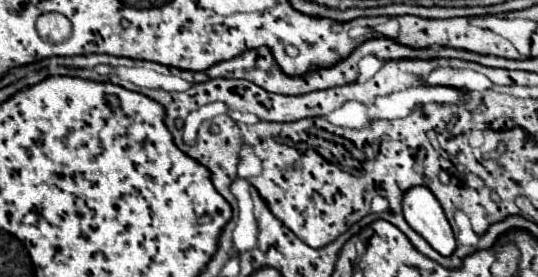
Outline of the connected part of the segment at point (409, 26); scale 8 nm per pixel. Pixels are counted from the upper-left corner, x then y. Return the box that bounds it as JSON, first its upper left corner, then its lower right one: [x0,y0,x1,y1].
[398,16,520,58]

